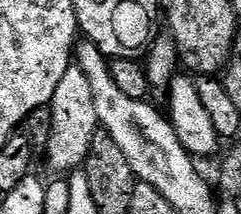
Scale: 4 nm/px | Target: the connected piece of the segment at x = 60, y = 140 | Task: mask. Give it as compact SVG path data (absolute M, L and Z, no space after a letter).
M72 65L61 77L57 93L53 93L49 108L52 115L51 136L45 142L47 163L55 173L71 173L82 168L87 161L93 137L100 131L97 105L93 99L93 85L77 65Z

